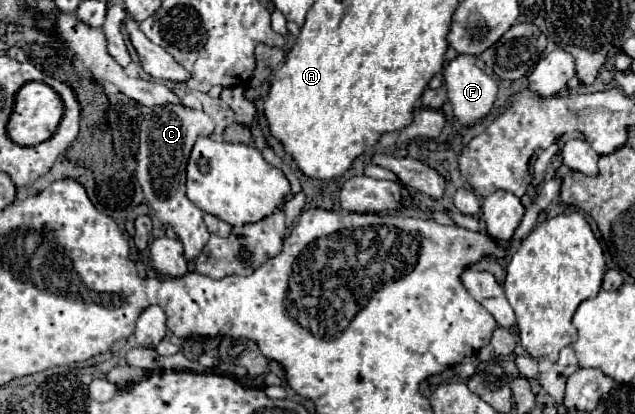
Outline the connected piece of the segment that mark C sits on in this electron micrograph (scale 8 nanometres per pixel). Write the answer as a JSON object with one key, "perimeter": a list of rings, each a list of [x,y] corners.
{"perimeter":[[[180,104],[156,106],[152,108],[140,124],[140,152],[136,178],[142,184],[144,198],[148,200],[154,216],[172,226],[178,238],[184,244],[186,262],[194,262],[200,256],[200,250],[206,246],[210,232],[204,226],[204,212],[194,206],[186,196],[186,162],[190,150],[198,136],[210,136],[214,130],[214,120],[196,108],[186,108]]]}

